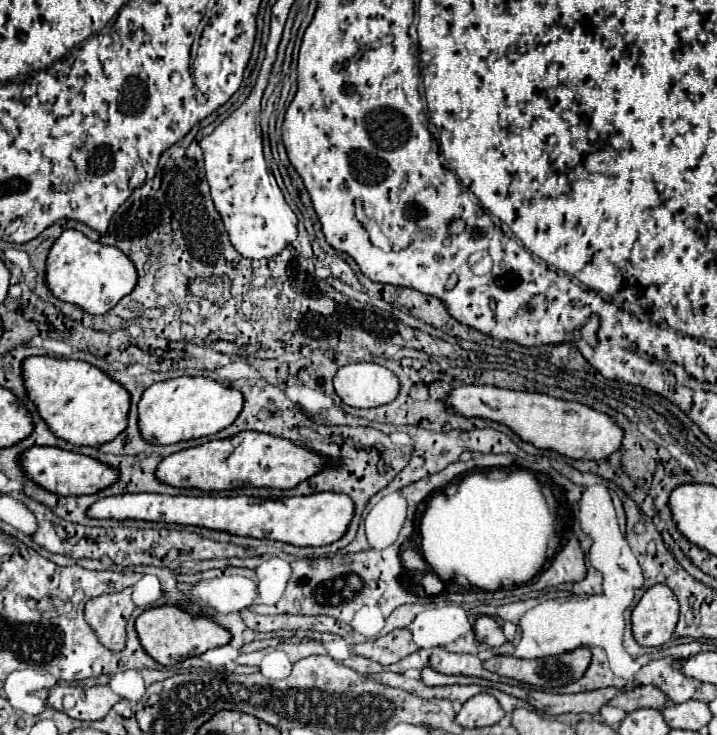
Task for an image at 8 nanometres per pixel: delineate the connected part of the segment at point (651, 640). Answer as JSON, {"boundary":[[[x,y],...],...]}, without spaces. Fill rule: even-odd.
{"boundary":[[[666,584],[652,586],[644,592],[632,610],[632,634],[640,646],[666,644],[678,622],[678,600]]]}

